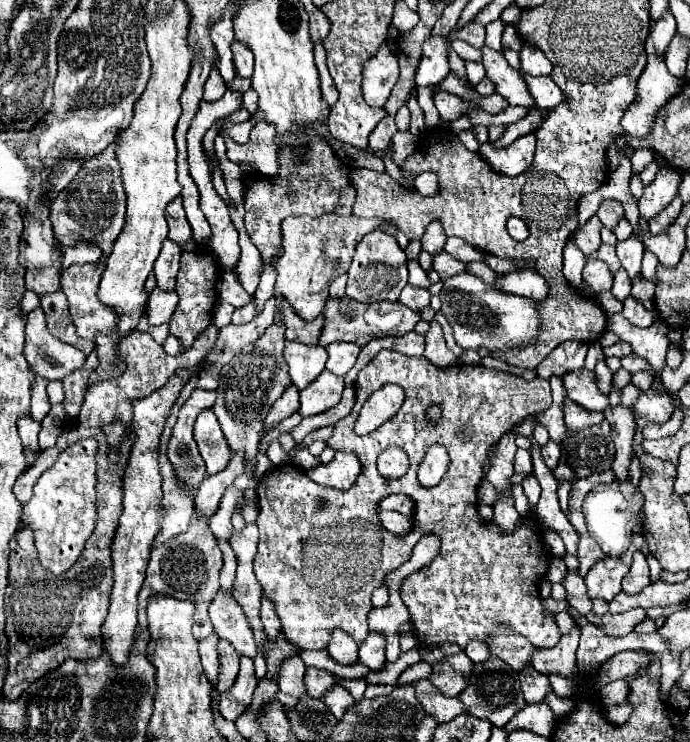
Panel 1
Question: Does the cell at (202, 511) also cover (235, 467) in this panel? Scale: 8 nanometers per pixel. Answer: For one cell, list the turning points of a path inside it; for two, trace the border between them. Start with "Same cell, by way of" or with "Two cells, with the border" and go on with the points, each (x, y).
Same cell, by way of (212, 486)

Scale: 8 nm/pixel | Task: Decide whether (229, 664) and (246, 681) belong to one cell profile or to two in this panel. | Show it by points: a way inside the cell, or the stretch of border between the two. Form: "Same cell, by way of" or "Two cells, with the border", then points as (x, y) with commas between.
Two cells, with the border (219, 694), (225, 693), (236, 682), (236, 677), (239, 673), (240, 656)

